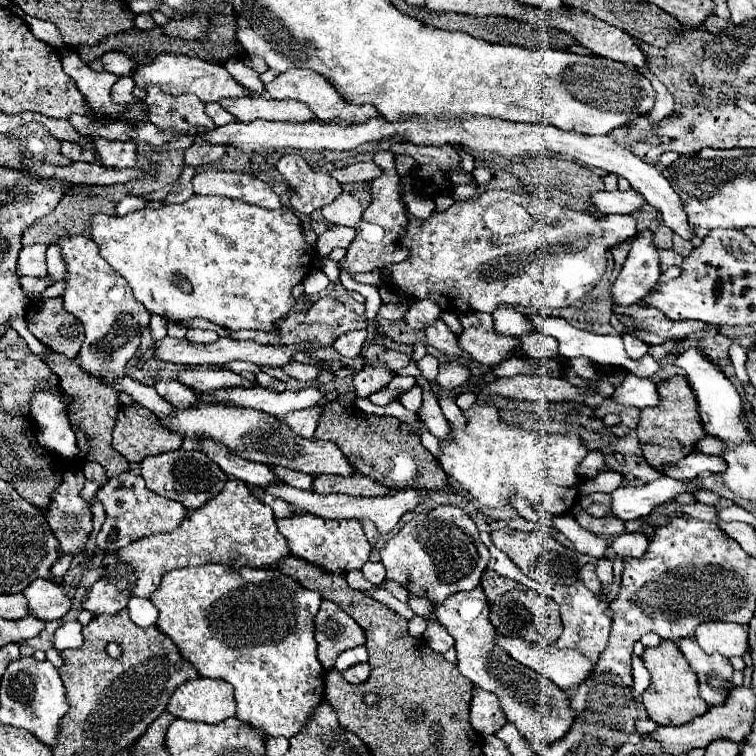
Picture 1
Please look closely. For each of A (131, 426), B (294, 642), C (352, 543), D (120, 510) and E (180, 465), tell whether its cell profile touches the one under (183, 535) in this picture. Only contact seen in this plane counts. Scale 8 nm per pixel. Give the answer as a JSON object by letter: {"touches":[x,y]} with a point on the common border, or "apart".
{"A":"apart","B":{"touches":[206,564]},"C":{"touches":[282,535]},"D":{"touches":[154,533]},"E":{"touches":[210,498]}}

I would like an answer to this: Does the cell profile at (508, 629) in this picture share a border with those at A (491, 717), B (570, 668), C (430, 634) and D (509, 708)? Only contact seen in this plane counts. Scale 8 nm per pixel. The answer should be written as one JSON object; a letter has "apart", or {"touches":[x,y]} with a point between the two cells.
{"A":"apart","B":{"touches":[524,639]},"C":"apart","D":{"touches":[488,607]}}

